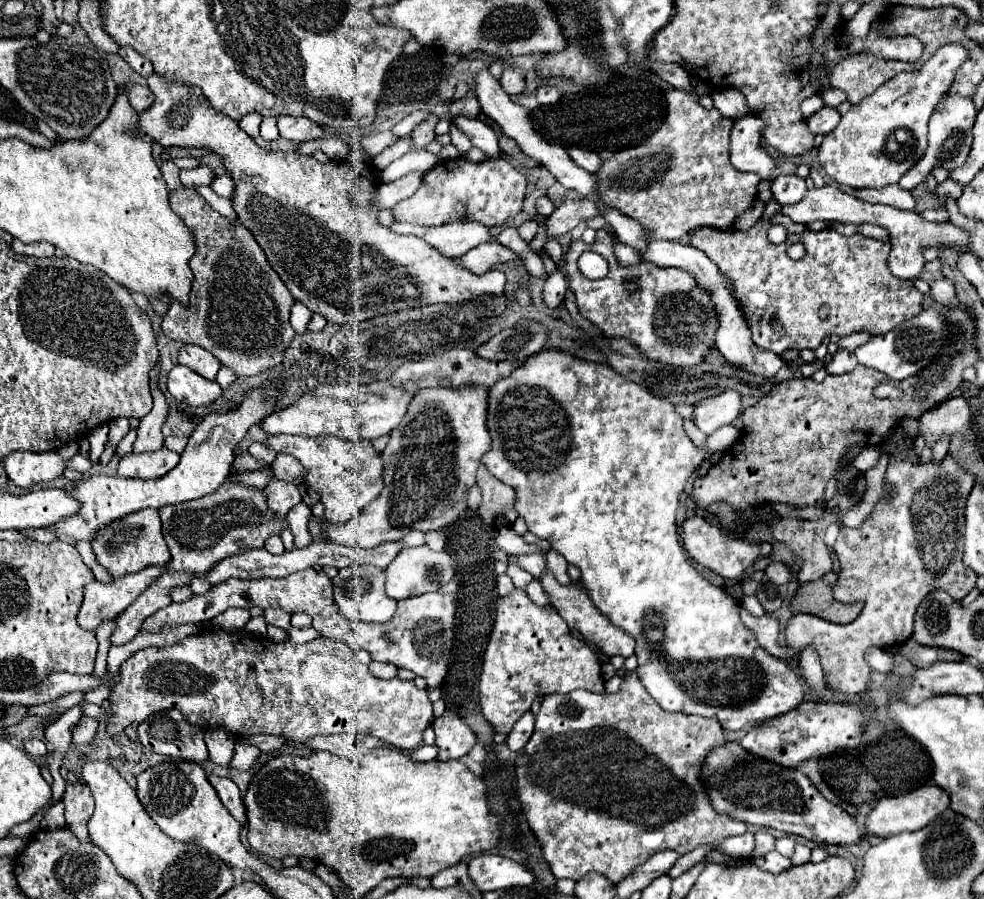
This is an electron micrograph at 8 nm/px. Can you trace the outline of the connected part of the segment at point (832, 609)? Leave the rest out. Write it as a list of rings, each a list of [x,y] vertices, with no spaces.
[[[830,575],[802,583],[790,601],[792,613],[810,613],[830,623],[852,623],[862,611],[862,603],[844,605],[832,599],[832,579]]]

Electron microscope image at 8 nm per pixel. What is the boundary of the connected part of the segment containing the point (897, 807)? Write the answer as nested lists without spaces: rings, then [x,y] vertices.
[[[928,781],[920,789],[914,789],[906,795],[880,799],[874,805],[874,809],[870,811],[870,815],[864,823],[864,829],[866,829],[868,835],[874,835],[878,839],[886,839],[886,837],[892,837],[892,835],[902,833],[902,831],[918,831],[918,829],[926,827],[932,819],[936,819],[948,805],[950,805],[948,793],[933,781]]]

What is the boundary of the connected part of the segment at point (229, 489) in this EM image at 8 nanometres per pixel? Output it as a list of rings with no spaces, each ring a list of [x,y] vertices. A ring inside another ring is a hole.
[[[226,481],[216,493],[210,493],[206,497],[186,501],[180,505],[166,505],[160,509],[162,519],[162,533],[166,539],[166,545],[170,549],[170,563],[168,573],[160,577],[158,583],[152,583],[118,619],[118,629],[112,635],[112,645],[124,645],[130,639],[136,637],[142,621],[156,613],[158,609],[170,605],[168,591],[178,585],[186,585],[192,579],[192,573],[206,573],[212,569],[218,561],[222,561],[228,555],[236,555],[248,549],[264,547],[264,541],[272,535],[278,535],[288,523],[280,523],[272,517],[266,495],[260,489],[246,487],[246,485],[234,485]]]

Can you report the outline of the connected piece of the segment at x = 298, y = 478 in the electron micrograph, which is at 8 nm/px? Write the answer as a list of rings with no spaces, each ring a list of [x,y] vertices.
[[[278,455],[276,461],[272,463],[272,471],[274,471],[274,477],[280,479],[280,481],[288,481],[288,483],[302,483],[306,471],[302,465],[296,463],[294,457],[290,455]]]

